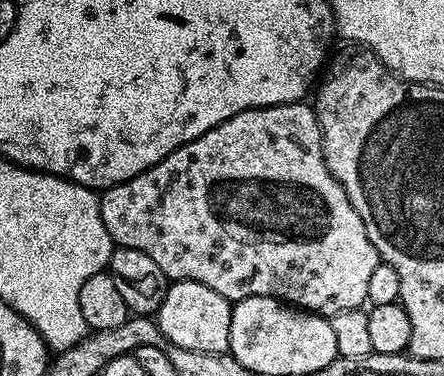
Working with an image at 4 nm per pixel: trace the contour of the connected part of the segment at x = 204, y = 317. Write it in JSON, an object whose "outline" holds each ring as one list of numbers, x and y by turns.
{"outline":[[183,279,170,282,163,301,157,306,155,320,167,342,201,354,224,355,231,341,232,312,230,300,219,297,215,289]]}

